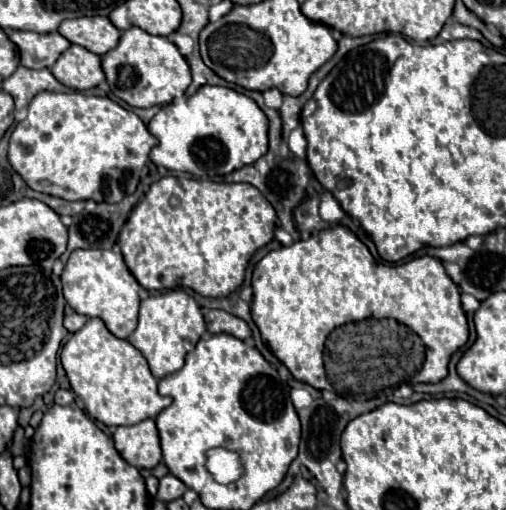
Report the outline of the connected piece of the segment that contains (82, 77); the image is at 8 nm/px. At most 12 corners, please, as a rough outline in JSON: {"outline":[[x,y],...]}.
{"outline":[[65,49],[51,73],[65,87],[91,89],[105,79],[101,57]]}

